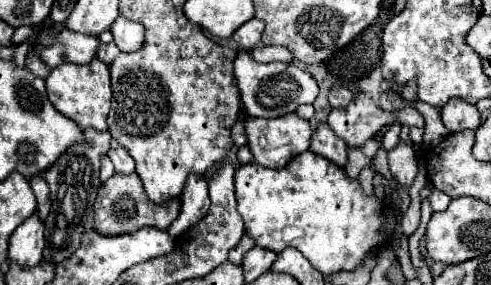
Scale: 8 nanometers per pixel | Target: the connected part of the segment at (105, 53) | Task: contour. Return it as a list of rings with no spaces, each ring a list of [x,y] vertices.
[[[101,43],[99,49],[97,49],[97,57],[99,57],[103,63],[107,63],[107,65],[109,65],[119,53],[121,53],[121,51],[119,51],[119,47],[117,47],[115,43],[107,43],[107,45]]]

